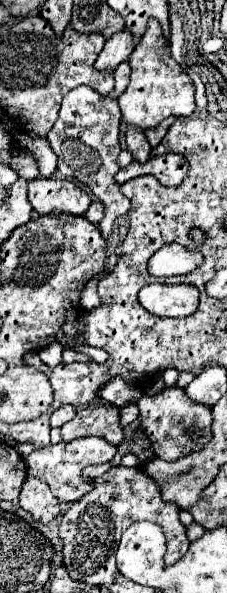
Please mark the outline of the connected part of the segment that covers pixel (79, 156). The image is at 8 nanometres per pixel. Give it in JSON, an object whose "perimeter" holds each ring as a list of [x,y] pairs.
{"perimeter":[[[120,64],[114,70],[116,86],[108,96],[98,96],[92,88],[78,86],[74,88],[64,100],[60,108],[60,116],[54,128],[48,132],[48,142],[54,154],[58,156],[58,172],[66,178],[76,178],[86,184],[92,194],[104,204],[104,218],[98,224],[104,238],[108,238],[114,230],[114,220],[130,210],[130,200],[120,192],[114,176],[120,170],[116,164],[116,156],[120,154],[120,108],[116,98],[126,90],[130,82],[130,68],[128,64]]]}

